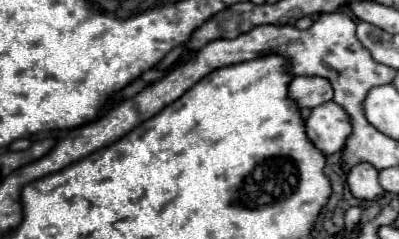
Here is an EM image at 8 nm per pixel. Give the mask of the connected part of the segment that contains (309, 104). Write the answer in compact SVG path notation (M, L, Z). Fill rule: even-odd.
M294 77L288 85L288 97L296 101L300 109L312 109L330 101L334 95L330 83L322 77Z

